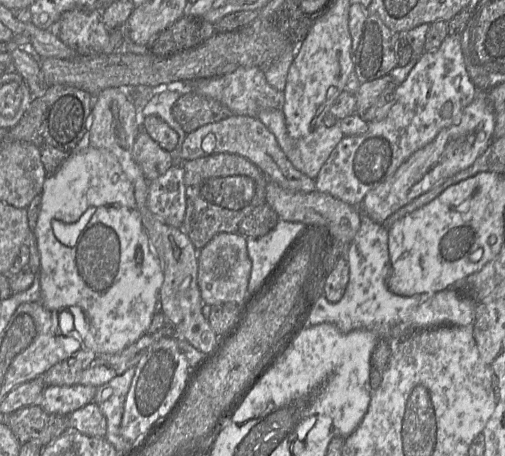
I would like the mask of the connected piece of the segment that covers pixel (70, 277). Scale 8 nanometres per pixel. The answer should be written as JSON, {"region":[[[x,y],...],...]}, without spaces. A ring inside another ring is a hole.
{"region":[[[90,146],[85,150],[71,152],[59,170],[47,176],[40,196],[41,207],[34,234],[37,238],[40,256],[41,302],[52,313],[52,332],[58,343],[62,345],[68,354],[66,359],[80,350],[90,350],[98,354],[116,354],[123,351],[147,333],[153,316],[158,311],[159,291],[164,281],[164,274],[159,263],[158,254],[150,242],[147,232],[142,225],[138,209],[136,208],[133,185],[127,179],[117,159],[110,152]],[[71,306],[81,308],[87,318],[88,333],[84,338],[78,331],[68,334],[60,333],[58,335],[58,318],[54,310]]]}

